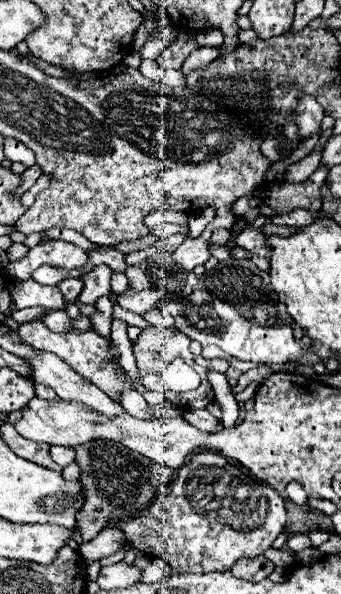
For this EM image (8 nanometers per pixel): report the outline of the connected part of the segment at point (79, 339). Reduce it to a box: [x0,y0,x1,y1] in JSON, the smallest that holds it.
[18,320,132,400]

